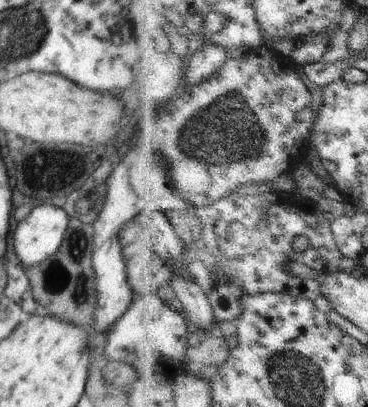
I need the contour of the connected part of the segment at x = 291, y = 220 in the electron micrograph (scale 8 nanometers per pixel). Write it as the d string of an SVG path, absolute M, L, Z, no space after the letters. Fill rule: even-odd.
M275 191L266 194L257 194L256 196L243 196L239 192L227 196L224 200L219 200L215 204L209 204L203 210L198 211L197 216L201 220L194 220L194 236L188 242L184 253L185 268L191 272L195 280L201 284L205 294L209 296L212 307L214 308L216 321L233 322L241 319L245 314L243 296L245 294L273 294L287 293L295 297L309 298L311 301L317 300L323 295L323 284L319 280L307 280L301 276L291 274L291 262L298 262L324 272L324 264L327 266L326 274L341 272L341 260L343 254L335 241L333 223L331 223L320 211L317 201L303 199L300 195L291 192ZM302 235L311 240L311 248L305 252L298 252L294 248L296 240Z

